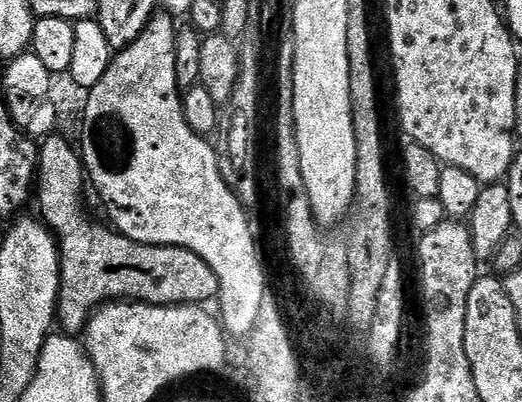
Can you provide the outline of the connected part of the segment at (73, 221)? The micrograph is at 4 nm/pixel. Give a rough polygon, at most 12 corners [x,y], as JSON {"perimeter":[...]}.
{"perimeter":[[39,144],[39,218],[60,249],[56,319],[83,332],[109,301],[207,304],[210,265],[84,212],[83,158]]}

